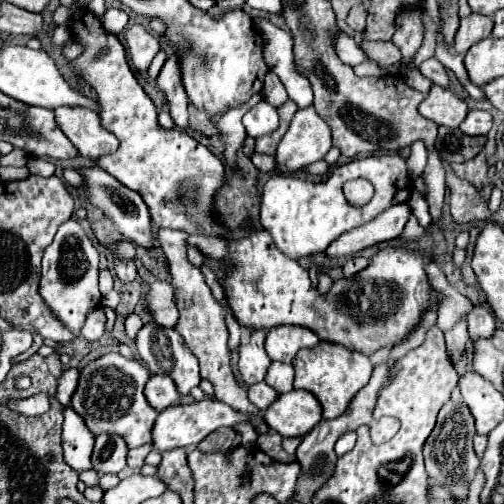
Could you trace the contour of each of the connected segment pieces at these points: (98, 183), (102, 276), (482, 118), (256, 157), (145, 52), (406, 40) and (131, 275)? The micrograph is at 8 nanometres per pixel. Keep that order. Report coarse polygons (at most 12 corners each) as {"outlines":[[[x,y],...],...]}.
{"outlines":[[[83,169],[85,195],[123,237],[153,249],[141,195],[99,169]],[[108,269],[99,273],[99,291],[105,296],[113,289]],[[469,111],[461,131],[469,137],[487,135],[491,113]],[[254,153],[252,162],[260,172],[276,168],[275,158]],[[143,25],[123,33],[125,49],[137,71],[145,71],[159,41]],[[409,7],[397,17],[393,43],[411,61],[423,41],[421,9]],[[115,257],[115,273],[123,283],[137,277],[133,259]]]}

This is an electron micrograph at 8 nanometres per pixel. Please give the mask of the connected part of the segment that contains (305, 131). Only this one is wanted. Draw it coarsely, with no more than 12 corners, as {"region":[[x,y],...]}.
{"region":[[299,109],[277,147],[277,169],[297,173],[329,149],[329,125]]}

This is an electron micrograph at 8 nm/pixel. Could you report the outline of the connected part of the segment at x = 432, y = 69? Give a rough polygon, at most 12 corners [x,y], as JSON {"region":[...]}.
{"region":[[435,57],[419,65],[423,77],[449,87],[447,71]]}

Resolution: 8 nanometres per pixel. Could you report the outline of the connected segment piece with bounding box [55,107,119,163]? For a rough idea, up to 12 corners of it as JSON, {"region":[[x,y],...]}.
{"region":[[55,109],[61,131],[97,163],[117,151],[119,139],[95,111]]}

